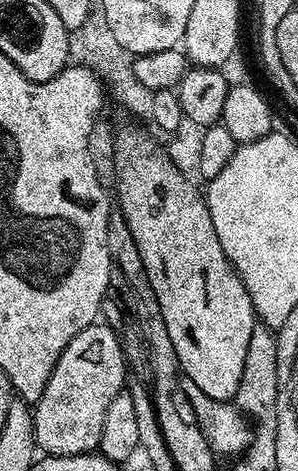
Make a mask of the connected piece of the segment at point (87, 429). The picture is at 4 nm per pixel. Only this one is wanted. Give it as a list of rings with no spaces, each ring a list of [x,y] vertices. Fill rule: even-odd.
[[[96,321],[65,345],[45,393],[33,405],[35,445],[43,455],[90,455],[98,448],[105,412],[128,378],[123,347],[115,334],[116,328]]]

